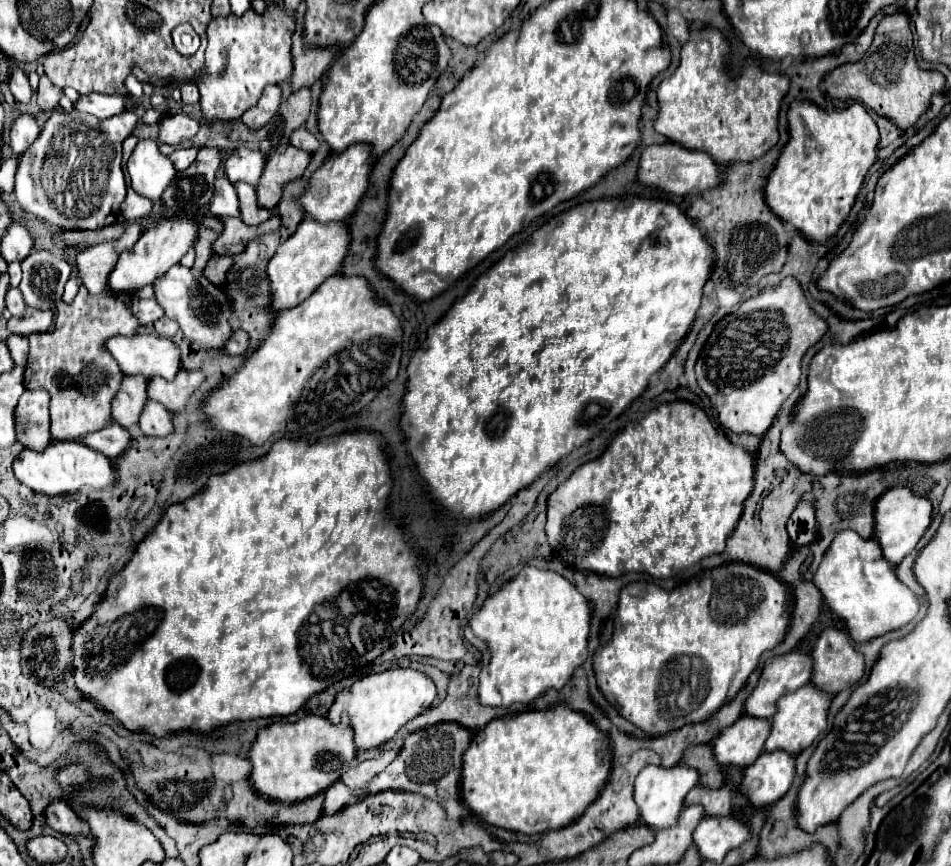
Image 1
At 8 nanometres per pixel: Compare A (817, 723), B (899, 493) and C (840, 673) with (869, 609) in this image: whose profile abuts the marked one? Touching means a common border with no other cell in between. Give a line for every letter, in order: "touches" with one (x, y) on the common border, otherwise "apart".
A: apart
B: touches (882, 552)
C: touches (850, 636)

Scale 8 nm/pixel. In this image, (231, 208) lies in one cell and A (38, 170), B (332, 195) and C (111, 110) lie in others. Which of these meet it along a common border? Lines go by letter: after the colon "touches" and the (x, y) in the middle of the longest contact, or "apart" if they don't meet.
A: apart
B: apart
C: apart

